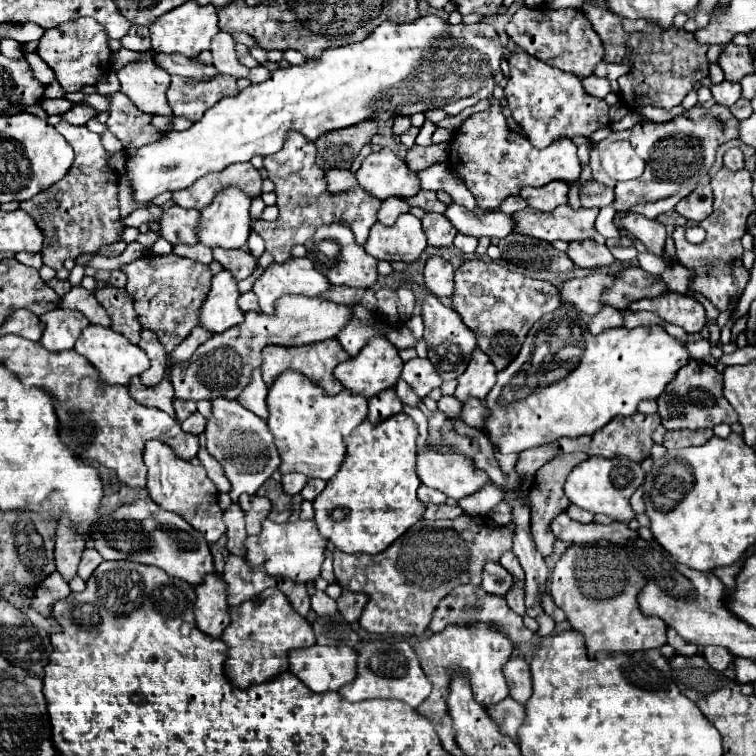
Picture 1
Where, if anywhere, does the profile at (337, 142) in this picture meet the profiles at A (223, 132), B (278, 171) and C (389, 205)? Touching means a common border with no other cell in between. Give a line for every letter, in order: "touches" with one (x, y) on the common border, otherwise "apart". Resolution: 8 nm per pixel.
A: touches (344, 127)
B: touches (315, 156)
C: apart

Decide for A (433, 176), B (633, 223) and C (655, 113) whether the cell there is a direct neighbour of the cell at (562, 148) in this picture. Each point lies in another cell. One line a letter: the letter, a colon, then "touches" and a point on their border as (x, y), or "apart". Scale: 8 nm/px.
A: touches (464, 183)
B: apart
C: apart

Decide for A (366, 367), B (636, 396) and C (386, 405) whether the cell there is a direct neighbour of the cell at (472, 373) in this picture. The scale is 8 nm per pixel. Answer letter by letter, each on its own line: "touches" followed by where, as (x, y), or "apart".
A: apart
B: touches (492, 386)
C: apart

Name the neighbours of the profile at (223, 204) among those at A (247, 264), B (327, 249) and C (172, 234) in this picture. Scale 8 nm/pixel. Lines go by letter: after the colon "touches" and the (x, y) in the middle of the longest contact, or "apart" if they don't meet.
A: touches (226, 248)
B: apart
C: touches (197, 226)

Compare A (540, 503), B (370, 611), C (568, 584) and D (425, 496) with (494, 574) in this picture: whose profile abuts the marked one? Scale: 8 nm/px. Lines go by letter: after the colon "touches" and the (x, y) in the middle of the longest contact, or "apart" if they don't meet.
A: apart
B: touches (483, 569)
C: apart
D: apart

